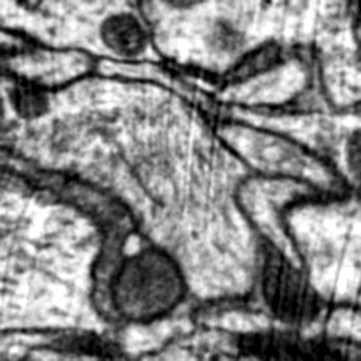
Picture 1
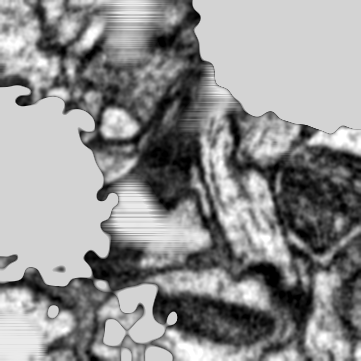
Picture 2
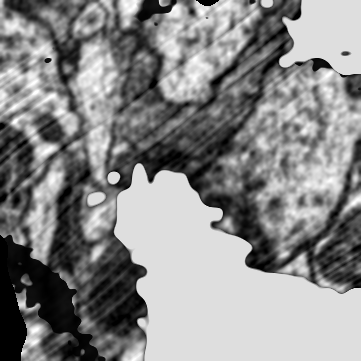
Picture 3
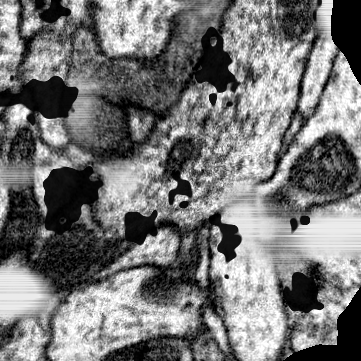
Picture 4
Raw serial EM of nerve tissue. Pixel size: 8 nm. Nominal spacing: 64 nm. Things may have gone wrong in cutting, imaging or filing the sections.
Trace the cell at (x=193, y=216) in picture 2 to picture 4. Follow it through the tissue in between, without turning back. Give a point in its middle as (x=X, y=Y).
(x=159, y=246)

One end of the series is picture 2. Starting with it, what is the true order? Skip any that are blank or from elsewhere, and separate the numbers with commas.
2, 3, 4, 1

